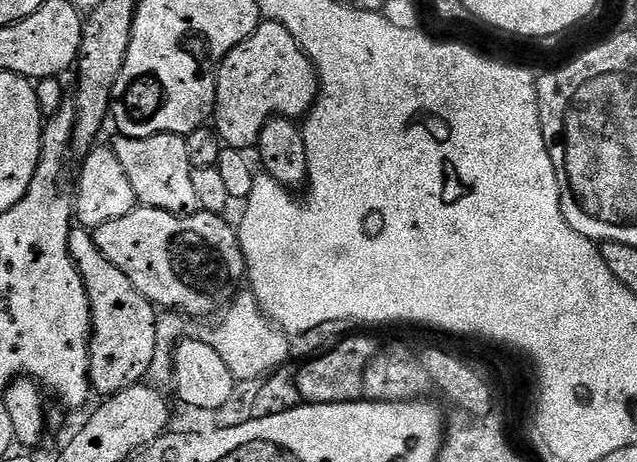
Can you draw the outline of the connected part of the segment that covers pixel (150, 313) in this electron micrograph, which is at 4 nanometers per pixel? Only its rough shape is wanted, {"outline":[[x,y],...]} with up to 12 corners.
{"outline":[[69,231],[93,316],[89,384],[113,397],[149,376],[158,310]]}

